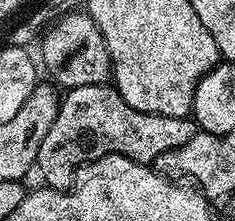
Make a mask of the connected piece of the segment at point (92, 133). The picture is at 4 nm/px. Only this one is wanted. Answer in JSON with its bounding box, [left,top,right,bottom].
[37,85,197,190]

